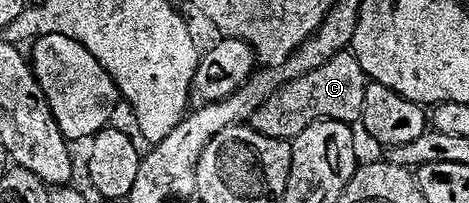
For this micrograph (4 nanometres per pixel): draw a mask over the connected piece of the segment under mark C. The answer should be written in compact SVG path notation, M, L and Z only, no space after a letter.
M354 51L342 52L325 62L325 66L317 66L317 70L289 80L278 88L261 106L261 110L253 114L250 127L257 129L262 136L295 142L302 132L310 133L320 122L334 122L339 126L358 125L365 110L368 83L365 70L361 70L361 62L357 62Z

